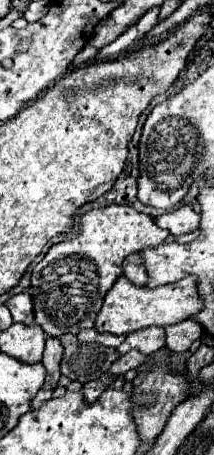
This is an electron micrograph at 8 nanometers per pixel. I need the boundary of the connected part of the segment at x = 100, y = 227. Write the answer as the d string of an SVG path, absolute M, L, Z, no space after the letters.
M108 205L102 209L92 209L90 213L86 213L82 217L78 237L52 245L50 251L46 253L46 257L34 267L34 271L32 271L32 289L34 291L28 291L32 295L32 305L34 305L34 323L40 325L48 337L62 337L66 333L78 335L82 329L94 327L94 321L102 307L104 295L114 285L114 281L124 273L122 261L130 253L138 253L148 247L158 247L160 243L166 241L166 237L168 237L168 231L158 229L152 217L138 213L128 205Z

